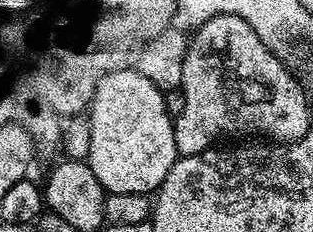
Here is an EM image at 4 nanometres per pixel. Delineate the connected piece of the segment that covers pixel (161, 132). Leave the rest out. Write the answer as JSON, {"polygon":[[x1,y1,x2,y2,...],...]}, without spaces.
{"polygon":[[137,68,101,74,94,83,94,98,90,100,88,116,92,135,92,151,88,162,92,174,99,179,105,192,150,195,158,190,180,156,174,138,174,123,166,110,163,90,144,79,144,75]]}

